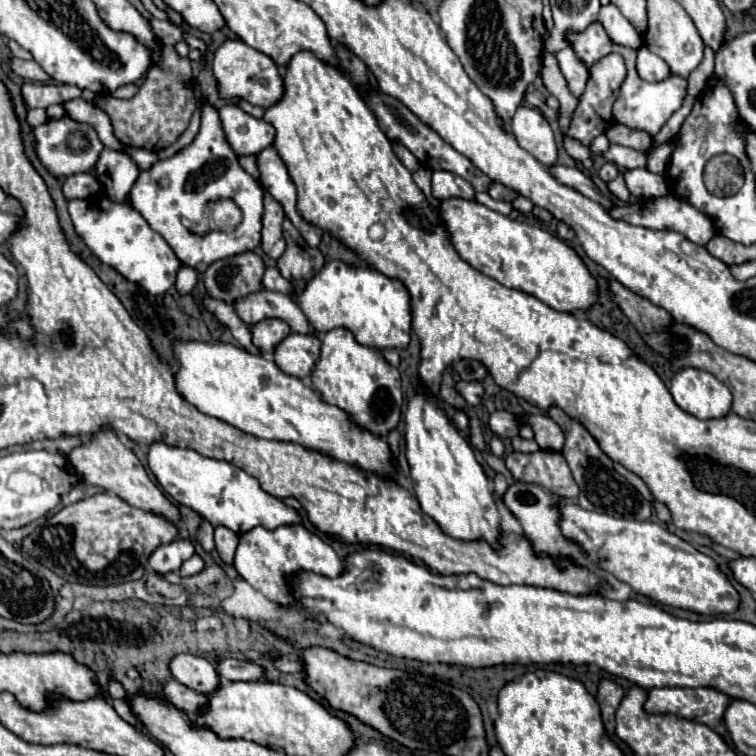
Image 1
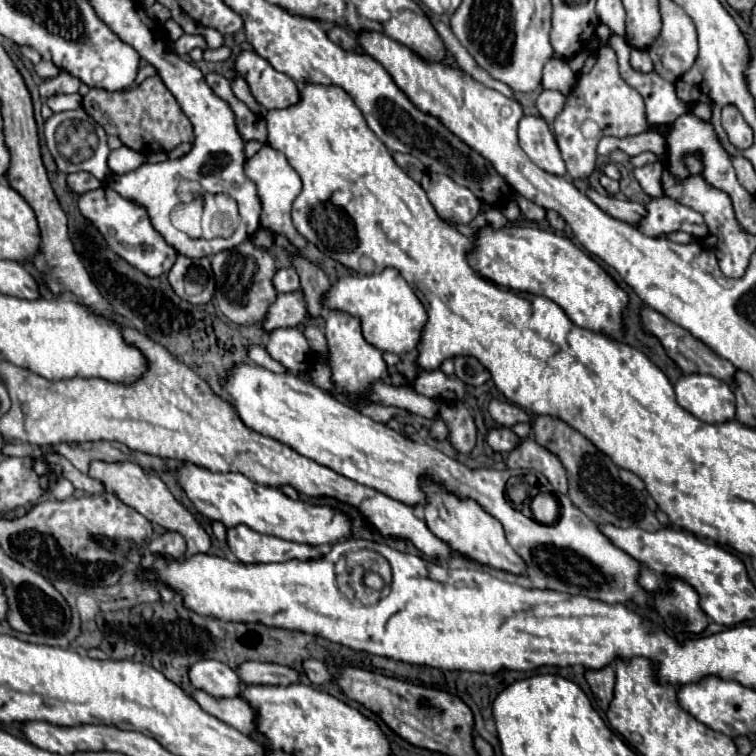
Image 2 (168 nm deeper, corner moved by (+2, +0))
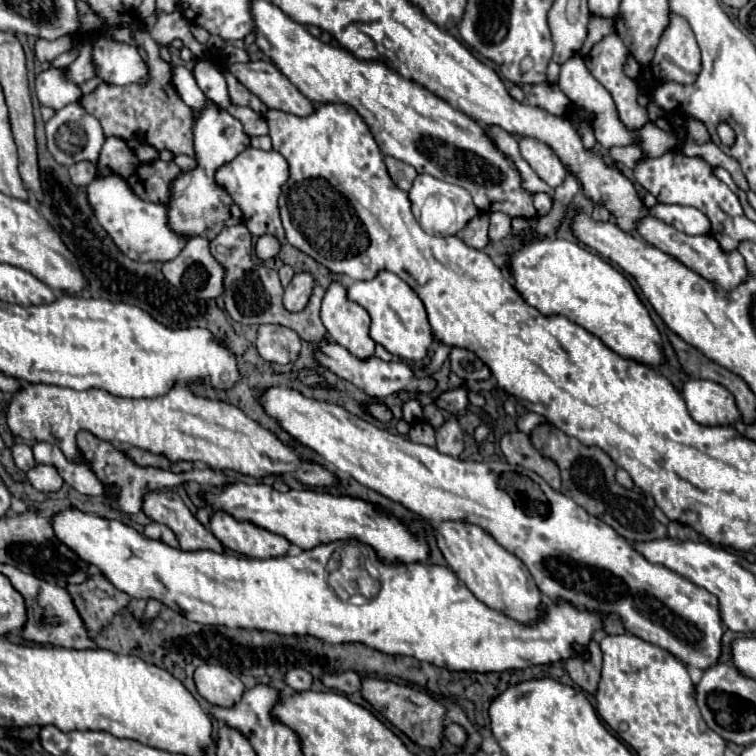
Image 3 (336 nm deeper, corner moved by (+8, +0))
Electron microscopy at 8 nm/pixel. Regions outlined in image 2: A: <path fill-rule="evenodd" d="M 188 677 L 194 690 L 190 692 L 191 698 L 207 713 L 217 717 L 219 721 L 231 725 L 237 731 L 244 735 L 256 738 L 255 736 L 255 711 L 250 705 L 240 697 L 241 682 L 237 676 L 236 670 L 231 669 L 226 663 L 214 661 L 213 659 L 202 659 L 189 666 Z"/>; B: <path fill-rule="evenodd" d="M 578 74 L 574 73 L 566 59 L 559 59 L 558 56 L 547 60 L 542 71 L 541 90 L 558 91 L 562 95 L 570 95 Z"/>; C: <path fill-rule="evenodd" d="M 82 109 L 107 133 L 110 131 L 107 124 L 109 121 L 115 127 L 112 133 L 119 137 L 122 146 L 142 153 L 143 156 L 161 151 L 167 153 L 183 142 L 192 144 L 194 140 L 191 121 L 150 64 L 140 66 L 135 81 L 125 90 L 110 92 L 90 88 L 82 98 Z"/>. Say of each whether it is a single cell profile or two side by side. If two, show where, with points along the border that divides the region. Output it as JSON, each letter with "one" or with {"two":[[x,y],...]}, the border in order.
{"A":{"two":[[194,689],[204,690],[212,696],[239,696]]},"B":"one","C":{"two":[[156,74],[147,76],[135,88],[123,90]]}}

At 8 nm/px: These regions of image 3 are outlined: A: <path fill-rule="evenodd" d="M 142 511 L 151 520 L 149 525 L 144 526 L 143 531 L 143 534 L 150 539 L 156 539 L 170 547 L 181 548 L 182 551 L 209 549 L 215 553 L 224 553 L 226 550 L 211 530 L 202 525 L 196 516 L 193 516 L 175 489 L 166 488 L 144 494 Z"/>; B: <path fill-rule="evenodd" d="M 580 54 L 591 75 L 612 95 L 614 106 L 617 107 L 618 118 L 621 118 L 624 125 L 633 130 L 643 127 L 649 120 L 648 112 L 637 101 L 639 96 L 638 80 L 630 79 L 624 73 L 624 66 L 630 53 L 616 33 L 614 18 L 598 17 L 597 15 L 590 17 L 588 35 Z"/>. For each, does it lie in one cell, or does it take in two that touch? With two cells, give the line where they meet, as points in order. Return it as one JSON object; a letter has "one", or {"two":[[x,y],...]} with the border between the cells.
{"A":{"two":[[151,521],[164,524],[176,536],[180,547]]},"B":{"two":[[615,32],[613,31],[601,38],[584,58]]}}

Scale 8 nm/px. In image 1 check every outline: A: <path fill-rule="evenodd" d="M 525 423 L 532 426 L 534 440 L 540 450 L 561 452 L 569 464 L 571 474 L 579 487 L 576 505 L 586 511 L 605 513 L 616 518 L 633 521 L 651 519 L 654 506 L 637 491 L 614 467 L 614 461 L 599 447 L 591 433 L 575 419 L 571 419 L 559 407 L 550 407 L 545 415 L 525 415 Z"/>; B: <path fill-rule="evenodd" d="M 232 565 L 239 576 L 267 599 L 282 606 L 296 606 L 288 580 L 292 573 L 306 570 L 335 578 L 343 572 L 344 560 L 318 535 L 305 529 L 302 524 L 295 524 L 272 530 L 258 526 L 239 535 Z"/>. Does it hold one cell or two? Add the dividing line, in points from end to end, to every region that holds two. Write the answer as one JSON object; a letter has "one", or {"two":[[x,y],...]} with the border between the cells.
{"A":{"two":[[547,413],[561,430],[564,437],[561,451]]},"B":"one"}

